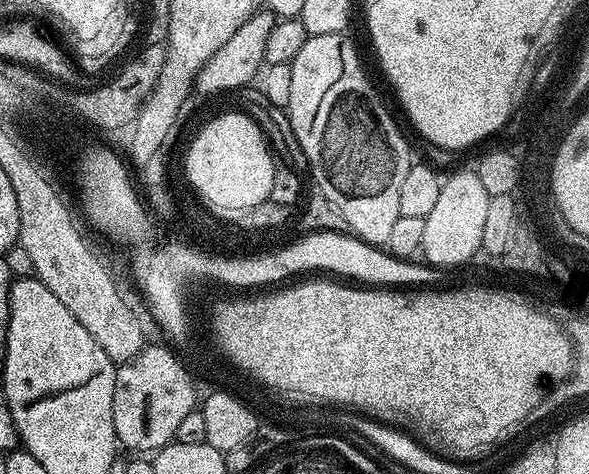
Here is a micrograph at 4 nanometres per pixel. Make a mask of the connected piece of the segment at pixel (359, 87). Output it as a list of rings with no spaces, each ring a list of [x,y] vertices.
[[[344,34],[310,35],[303,49],[289,64],[291,69],[291,97],[287,114],[289,127],[309,162],[316,190],[322,191],[327,199],[339,209],[345,218],[345,227],[356,238],[366,243],[384,245],[392,226],[401,216],[399,209],[399,185],[407,177],[411,165],[409,147],[401,136],[399,128],[393,124],[385,107],[373,96],[373,87],[365,80],[365,71],[357,60],[351,44]]]

